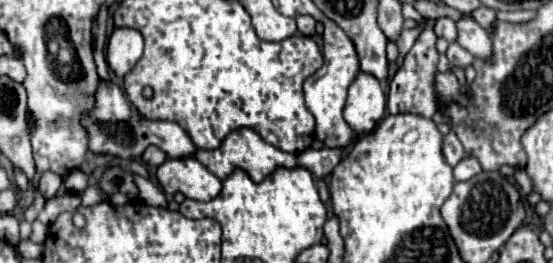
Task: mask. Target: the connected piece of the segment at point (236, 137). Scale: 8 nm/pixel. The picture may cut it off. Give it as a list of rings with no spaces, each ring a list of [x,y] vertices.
[[[236,129],[236,131],[232,131],[232,133],[228,133],[224,137],[224,141],[222,141],[222,145],[218,149],[214,149],[214,151],[198,149],[194,153],[194,157],[202,165],[208,165],[208,169],[212,169],[212,173],[216,173],[216,177],[220,177],[220,179],[226,179],[236,167],[240,167],[250,175],[250,179],[254,183],[260,183],[262,179],[266,179],[276,167],[296,167],[296,155],[294,153],[286,153],[286,151],[266,143],[252,129]]]

